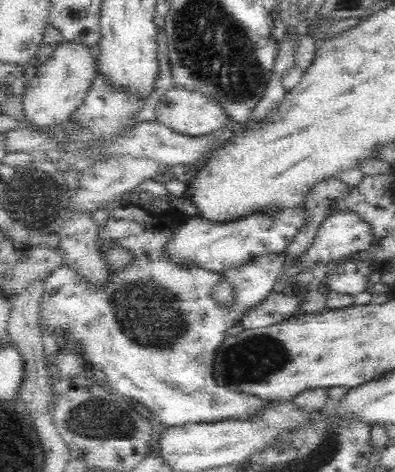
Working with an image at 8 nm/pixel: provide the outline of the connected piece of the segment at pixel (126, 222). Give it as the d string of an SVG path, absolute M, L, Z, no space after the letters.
M129 199L114 203L102 212L95 244L98 249L104 247L106 251L111 247L128 251L130 260L114 270L106 267L108 278L102 284L91 284L83 274L73 270L71 264L63 263L41 283L42 296L38 301L39 320L45 327L41 334L49 346L71 348L85 356L87 363L105 373L106 387L127 397L162 428L245 419L259 411L265 405L261 398L229 390L216 381L216 352L226 341L227 329L239 329L243 315L263 303L275 289L310 279L351 254L369 249L373 239L369 224L360 217L349 211L334 212L319 224L313 243L298 258L291 259L286 252L261 254L249 264L214 272L191 262L181 265L167 252L171 235L175 235L183 223L185 221L169 219L166 209L165 215L153 215L153 201Z

